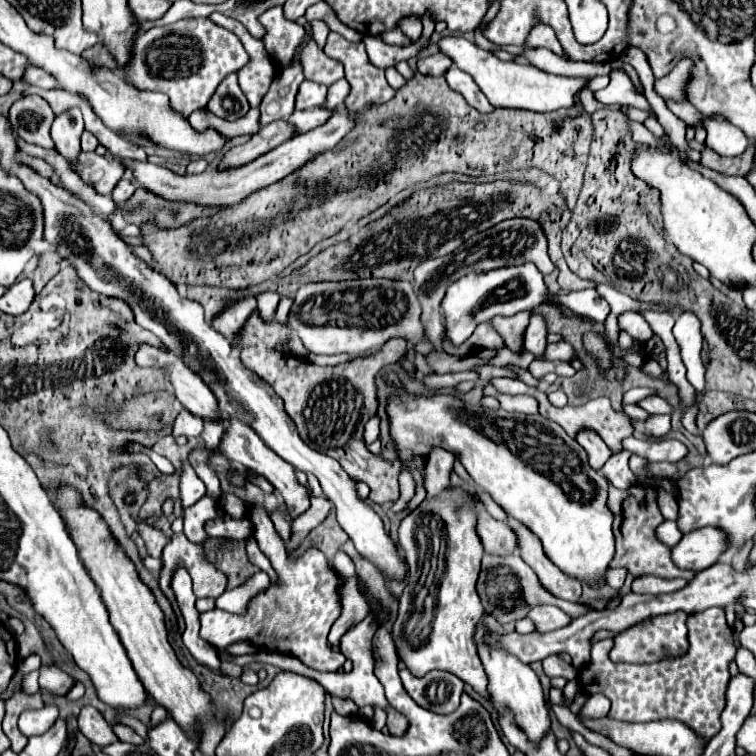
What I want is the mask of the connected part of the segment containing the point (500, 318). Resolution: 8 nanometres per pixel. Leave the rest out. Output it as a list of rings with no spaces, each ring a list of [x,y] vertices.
[[[520,311],[512,317],[504,317],[504,315],[496,315],[492,317],[492,327],[504,337],[504,341],[508,343],[506,347],[512,349],[512,351],[522,351],[522,345],[520,343],[520,337],[524,335],[524,329],[528,327],[528,317],[530,317],[530,311]]]

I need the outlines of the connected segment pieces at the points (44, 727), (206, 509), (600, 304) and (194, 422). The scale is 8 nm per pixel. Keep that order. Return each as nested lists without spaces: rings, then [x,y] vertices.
[[[44,705],[40,709],[26,709],[22,711],[18,719],[18,727],[26,737],[42,735],[52,727],[52,723],[58,719],[58,707],[56,705]]]
[[[202,497],[198,503],[188,507],[183,511],[184,517],[184,534],[192,543],[204,543],[208,539],[208,533],[204,531],[204,525],[210,519],[222,517],[224,511],[220,503],[212,497]]]
[[[584,289],[578,293],[570,293],[570,295],[560,295],[554,297],[556,301],[564,303],[568,309],[572,309],[574,313],[592,317],[598,323],[604,323],[606,317],[610,315],[610,307],[608,303],[596,293],[596,289]]]
[[[182,409],[180,411],[180,415],[178,415],[178,419],[176,419],[176,425],[174,425],[174,431],[172,431],[172,435],[174,437],[180,437],[180,435],[184,435],[184,437],[200,437],[200,433],[202,433],[202,419],[198,419],[198,417],[194,417],[192,413],[188,413],[186,409]]]

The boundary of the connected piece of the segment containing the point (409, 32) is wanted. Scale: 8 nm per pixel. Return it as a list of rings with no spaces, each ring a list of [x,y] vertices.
[[[410,15],[400,21],[399,28],[412,41],[419,39],[422,33],[421,21]]]

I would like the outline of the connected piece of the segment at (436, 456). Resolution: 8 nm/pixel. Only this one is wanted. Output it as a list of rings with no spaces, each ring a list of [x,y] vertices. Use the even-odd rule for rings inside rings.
[[[434,449],[424,469],[426,497],[438,497],[446,487],[450,487],[452,471],[454,471],[454,455],[444,449]]]

